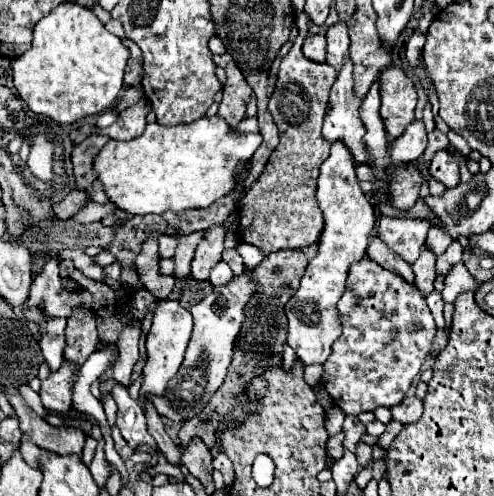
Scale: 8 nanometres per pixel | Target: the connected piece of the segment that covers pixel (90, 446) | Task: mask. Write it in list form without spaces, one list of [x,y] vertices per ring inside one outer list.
[[[88,437],[86,440],[86,444],[84,445],[84,450],[82,452],[81,460],[87,466],[90,465],[91,460],[94,457],[96,447],[98,445],[98,441],[92,437]]]

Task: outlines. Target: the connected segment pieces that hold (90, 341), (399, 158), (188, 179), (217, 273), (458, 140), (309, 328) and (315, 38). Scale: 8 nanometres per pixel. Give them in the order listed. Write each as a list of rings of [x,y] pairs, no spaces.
[[[80,304],[80,308],[76,308],[76,316],[68,318],[64,358],[80,366],[98,348],[98,344],[100,338],[98,338],[96,316],[92,310]]]
[[[414,120],[406,128],[406,132],[400,138],[396,138],[388,148],[392,166],[414,162],[422,156],[424,150],[426,150],[426,126],[422,120]]]
[[[200,118],[190,124],[180,126],[160,126],[158,122],[148,124],[142,136],[118,142],[110,140],[96,156],[94,170],[98,178],[104,182],[104,190],[110,200],[128,214],[164,214],[166,210],[184,212],[190,208],[208,208],[216,200],[224,198],[236,186],[236,176],[240,174],[240,166],[248,164],[252,154],[262,144],[260,134],[252,132],[234,132],[222,118]]]
[[[220,260],[220,264],[216,264],[216,266],[212,268],[212,274],[210,274],[210,282],[212,282],[212,286],[228,284],[230,278],[232,278],[232,270],[230,270],[230,266],[228,266],[224,260]]]
[[[450,130],[450,132],[448,132],[448,138],[450,138],[450,144],[452,144],[460,154],[464,154],[464,156],[470,154],[470,146],[468,146],[468,142],[466,142],[458,132]]]
[[[340,142],[332,144],[330,156],[320,168],[316,198],[324,212],[324,230],[320,234],[320,248],[316,258],[308,262],[296,294],[286,304],[286,316],[288,316],[286,342],[290,348],[294,348],[302,364],[316,364],[316,362],[324,364],[330,356],[332,344],[340,338],[342,328],[340,328],[338,302],[346,290],[348,268],[366,256],[366,248],[372,240],[372,230],[376,224],[374,208],[358,186],[352,156],[348,156],[348,150]]]
[[[310,34],[310,36],[306,36],[302,52],[310,60],[324,62],[326,60],[326,38],[322,34]]]

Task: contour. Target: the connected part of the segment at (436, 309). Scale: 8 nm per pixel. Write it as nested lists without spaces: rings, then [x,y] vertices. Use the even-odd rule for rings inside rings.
[[[434,290],[434,292],[426,298],[426,302],[428,302],[428,308],[430,308],[430,312],[432,312],[432,316],[434,316],[438,328],[442,328],[442,326],[444,326],[444,312],[442,312],[442,310],[444,310],[444,300],[442,300],[442,294]]]

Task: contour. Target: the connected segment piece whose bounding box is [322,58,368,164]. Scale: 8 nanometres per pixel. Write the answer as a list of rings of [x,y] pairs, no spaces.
[[[352,58],[344,60],[338,78],[330,90],[330,104],[332,104],[332,112],[324,116],[324,126],[322,126],[322,136],[328,142],[336,142],[342,140],[350,154],[354,156],[356,164],[366,164],[368,162],[368,154],[364,150],[364,124],[360,122],[358,116],[358,108],[360,102],[358,98],[354,98],[352,94]]]

